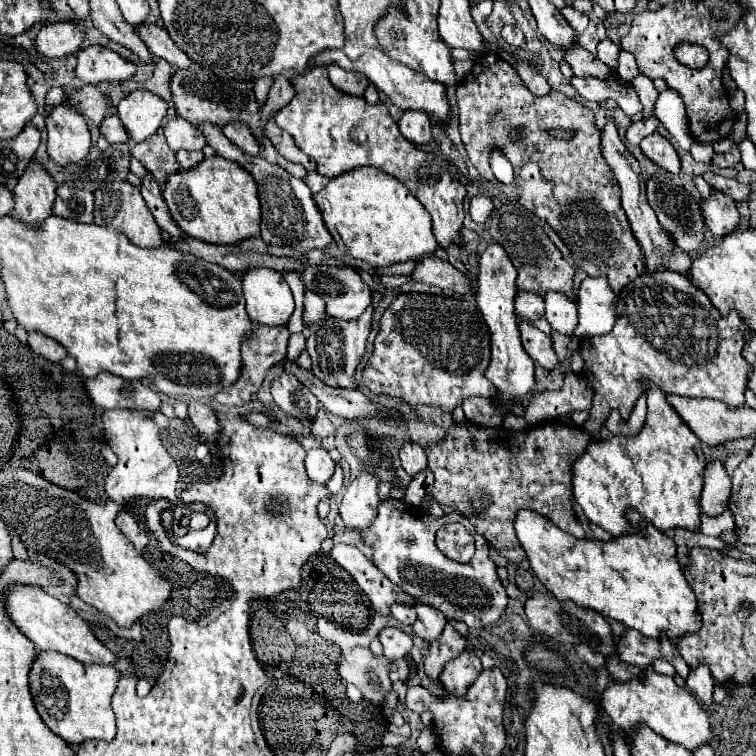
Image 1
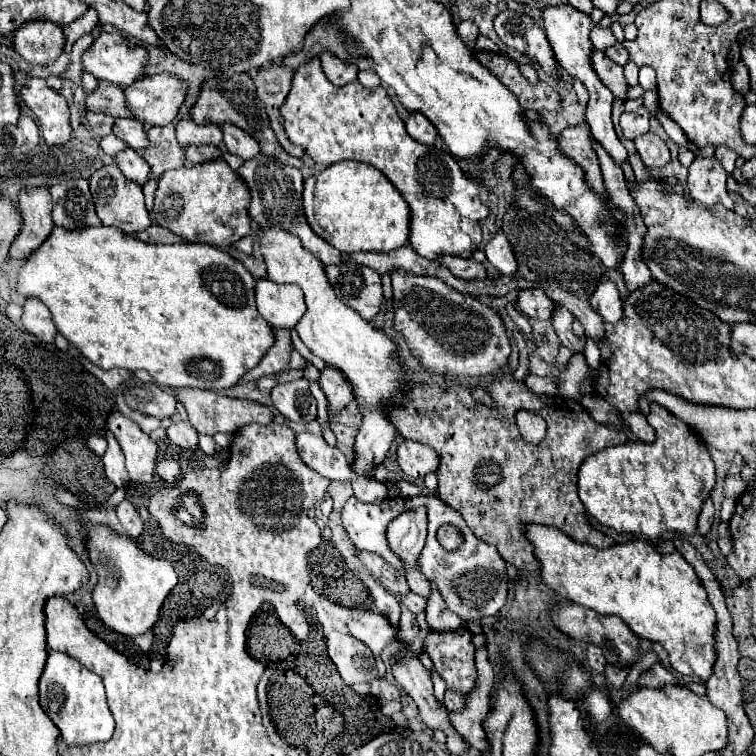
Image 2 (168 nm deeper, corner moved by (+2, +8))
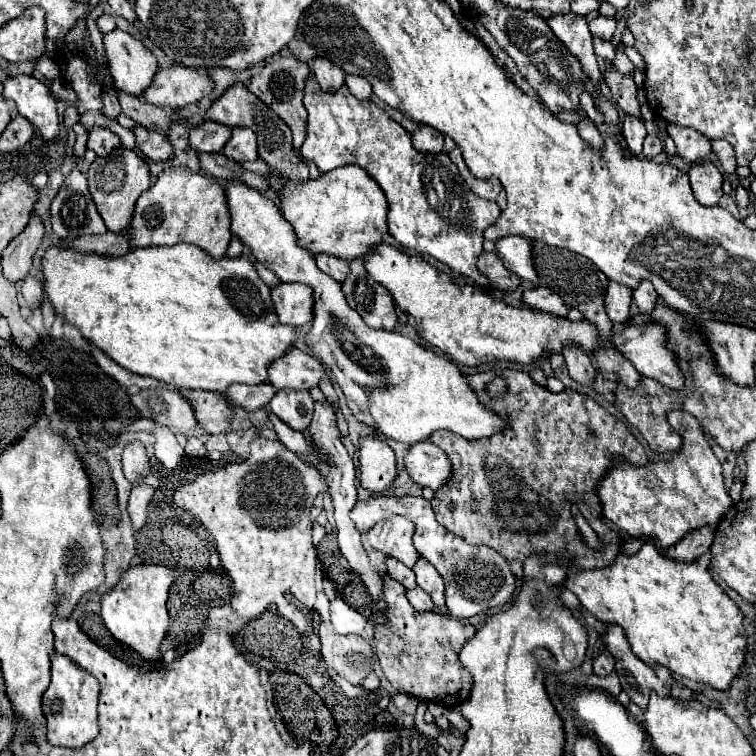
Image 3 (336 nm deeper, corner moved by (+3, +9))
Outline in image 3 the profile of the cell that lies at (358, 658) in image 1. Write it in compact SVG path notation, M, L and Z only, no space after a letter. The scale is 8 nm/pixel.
M322 623L318 629L324 661L352 685L360 685L362 679L372 673L374 665L374 651L370 643L366 643L360 635L338 635L330 629L330 623Z

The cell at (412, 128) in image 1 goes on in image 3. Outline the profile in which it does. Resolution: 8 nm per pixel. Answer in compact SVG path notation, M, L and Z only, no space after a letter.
M420 127L412 133L412 143L420 153L440 153L444 147L442 135L432 127Z

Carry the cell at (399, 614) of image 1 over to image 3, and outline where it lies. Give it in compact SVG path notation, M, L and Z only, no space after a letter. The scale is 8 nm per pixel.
M414 587L414 589L406 591L406 595L408 595L410 605L412 605L416 611L430 611L430 609L434 607L432 597L428 597L428 593L424 593L420 587Z

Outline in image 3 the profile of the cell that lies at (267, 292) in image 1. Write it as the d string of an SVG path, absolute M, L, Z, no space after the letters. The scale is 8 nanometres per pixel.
M280 283L272 289L272 301L280 323L302 327L314 319L314 293L302 283Z

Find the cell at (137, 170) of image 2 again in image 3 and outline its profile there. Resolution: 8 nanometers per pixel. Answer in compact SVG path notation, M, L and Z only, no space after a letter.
M92 127L92 129L88 129L86 147L92 149L98 157L106 157L106 155L108 155L110 151L114 151L118 145L120 145L120 139L118 139L118 135L114 135L112 131L102 129L102 127Z

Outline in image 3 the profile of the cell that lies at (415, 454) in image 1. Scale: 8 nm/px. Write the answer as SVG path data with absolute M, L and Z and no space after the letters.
M430 441L412 445L412 449L406 455L406 469L410 477L432 491L438 491L442 485L446 485L452 479L448 455L436 447Z

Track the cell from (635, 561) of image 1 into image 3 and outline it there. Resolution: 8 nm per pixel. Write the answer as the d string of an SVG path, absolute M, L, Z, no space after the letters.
M648 541L632 557L620 553L610 567L580 571L568 577L564 581L564 587L570 589L598 621L620 625L632 645L632 651L640 659L644 659L646 665L662 665L684 679L710 685L712 689L728 689L744 663L748 651L748 637L744 635L744 613L720 589L720 585L712 579L708 571L710 557L711 553L707 551L690 565L676 563L662 557L656 551L654 543Z

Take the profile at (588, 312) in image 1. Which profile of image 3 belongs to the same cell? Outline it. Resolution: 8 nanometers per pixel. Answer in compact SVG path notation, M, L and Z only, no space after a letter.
M610 283L606 293L606 313L612 321L628 321L630 319L630 305L632 305L632 289L626 285Z

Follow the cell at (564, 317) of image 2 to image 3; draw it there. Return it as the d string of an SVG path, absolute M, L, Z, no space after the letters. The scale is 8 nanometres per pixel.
M566 347L564 349L564 361L566 361L566 369L570 379L574 379L580 385L592 385L596 379L596 369L592 365L592 359L588 359L588 355L584 351L580 351L578 347Z

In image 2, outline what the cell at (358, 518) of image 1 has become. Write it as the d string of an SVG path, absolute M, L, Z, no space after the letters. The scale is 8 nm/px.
M269 228L261 230L259 238L261 238L261 252L267 262L267 276L281 284L297 284L305 294L307 312L295 326L301 340L305 342L307 348L313 350L313 354L323 358L327 364L339 368L353 386L355 400L359 402L363 414L363 424L355 438L351 466L355 474L373 478L375 468L383 464L389 446L397 436L397 430L383 416L383 406L387 402L401 402L401 394L407 388L407 378L403 376L399 364L393 360L395 344L389 336L373 328L373 324L363 320L355 310L347 308L343 302L337 300L333 288L327 282L323 264L301 246L297 236L285 230Z

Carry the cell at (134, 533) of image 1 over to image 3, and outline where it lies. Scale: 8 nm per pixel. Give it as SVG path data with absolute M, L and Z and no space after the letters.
M134 485L132 493L130 493L130 501L128 501L128 513L132 517L134 529L142 529L148 517L148 505L152 501L156 487L152 485Z

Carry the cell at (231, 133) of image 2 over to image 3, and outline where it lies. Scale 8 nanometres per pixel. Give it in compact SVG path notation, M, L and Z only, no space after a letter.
M234 127L232 129L232 137L226 143L222 153L228 159L234 159L238 163L242 163L242 161L256 161L258 159L256 135L248 127Z

